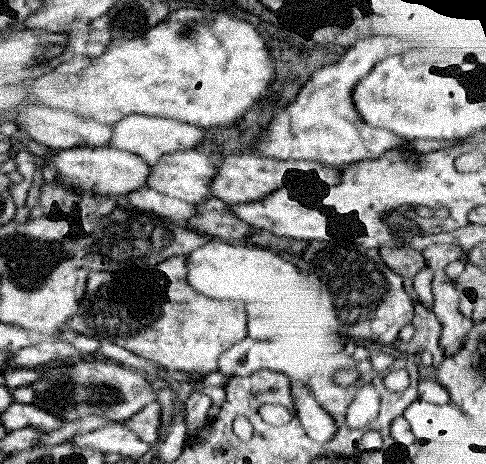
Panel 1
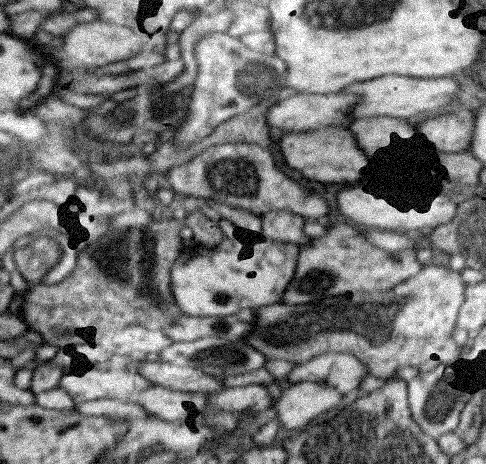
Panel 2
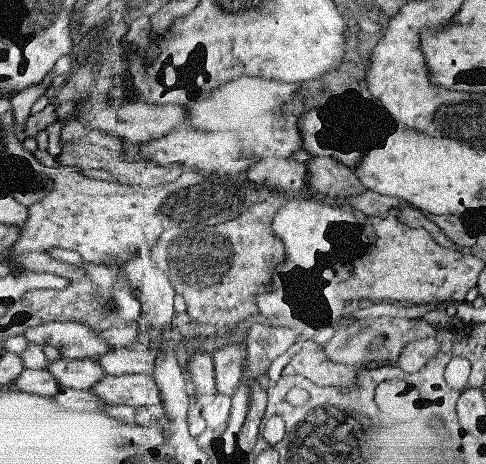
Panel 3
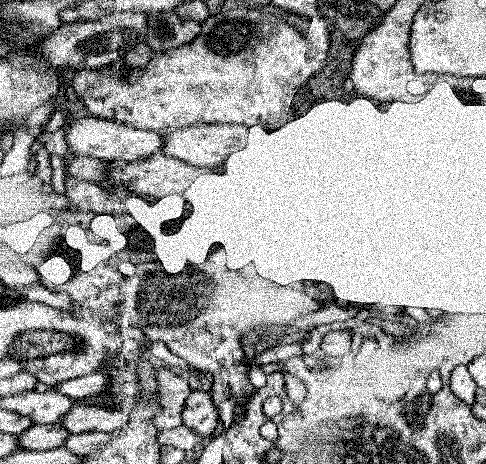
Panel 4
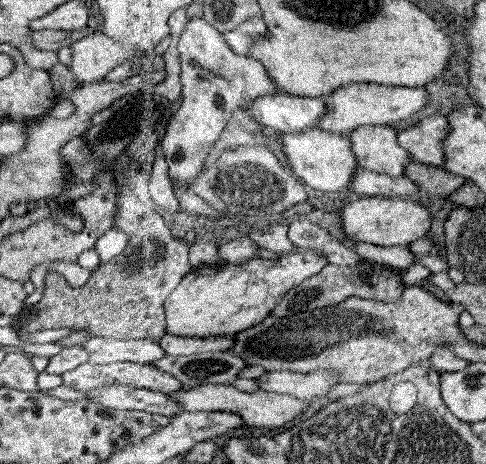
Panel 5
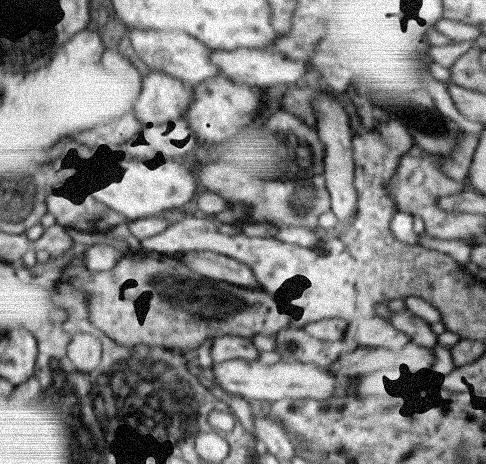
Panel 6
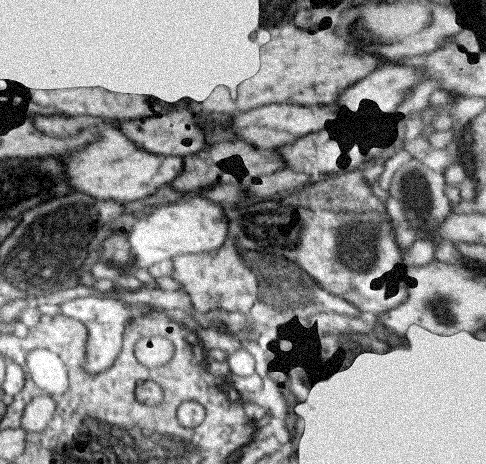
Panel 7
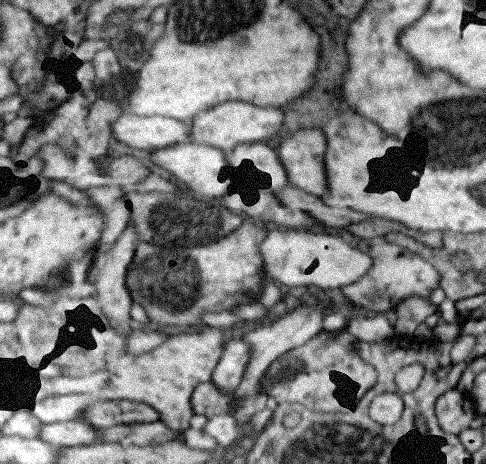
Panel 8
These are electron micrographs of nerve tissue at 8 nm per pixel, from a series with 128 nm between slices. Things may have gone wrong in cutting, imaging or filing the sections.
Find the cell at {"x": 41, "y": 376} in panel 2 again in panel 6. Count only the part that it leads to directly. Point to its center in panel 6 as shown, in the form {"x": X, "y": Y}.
{"x": 419, "y": 332}

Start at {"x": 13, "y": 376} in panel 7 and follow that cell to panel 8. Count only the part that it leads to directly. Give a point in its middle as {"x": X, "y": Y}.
{"x": 455, "y": 413}

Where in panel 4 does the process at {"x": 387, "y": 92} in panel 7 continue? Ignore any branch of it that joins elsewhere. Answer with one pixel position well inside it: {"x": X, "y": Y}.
{"x": 110, "y": 141}

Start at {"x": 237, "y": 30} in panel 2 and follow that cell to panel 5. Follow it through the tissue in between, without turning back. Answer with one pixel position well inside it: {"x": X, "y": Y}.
{"x": 224, "y": 9}

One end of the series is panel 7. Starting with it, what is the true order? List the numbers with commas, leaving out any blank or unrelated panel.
7, 1, 4, 3, 8, 6, 5, 2

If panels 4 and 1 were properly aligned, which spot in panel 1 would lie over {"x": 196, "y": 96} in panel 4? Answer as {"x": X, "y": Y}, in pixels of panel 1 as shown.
{"x": 164, "y": 89}

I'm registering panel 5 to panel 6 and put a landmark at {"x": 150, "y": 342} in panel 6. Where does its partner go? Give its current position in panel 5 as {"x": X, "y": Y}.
{"x": 342, "y": 388}

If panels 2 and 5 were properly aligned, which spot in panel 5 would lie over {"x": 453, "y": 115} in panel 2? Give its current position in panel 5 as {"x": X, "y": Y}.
{"x": 449, "y": 125}

